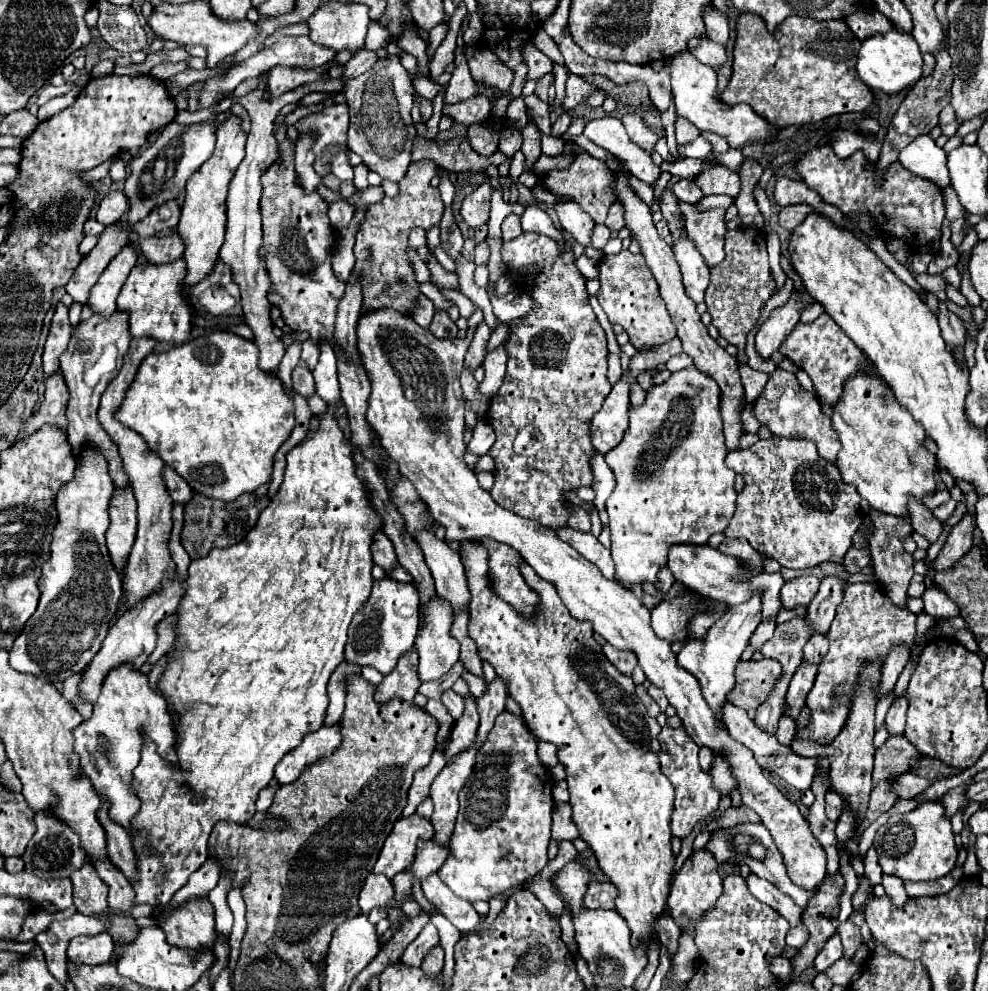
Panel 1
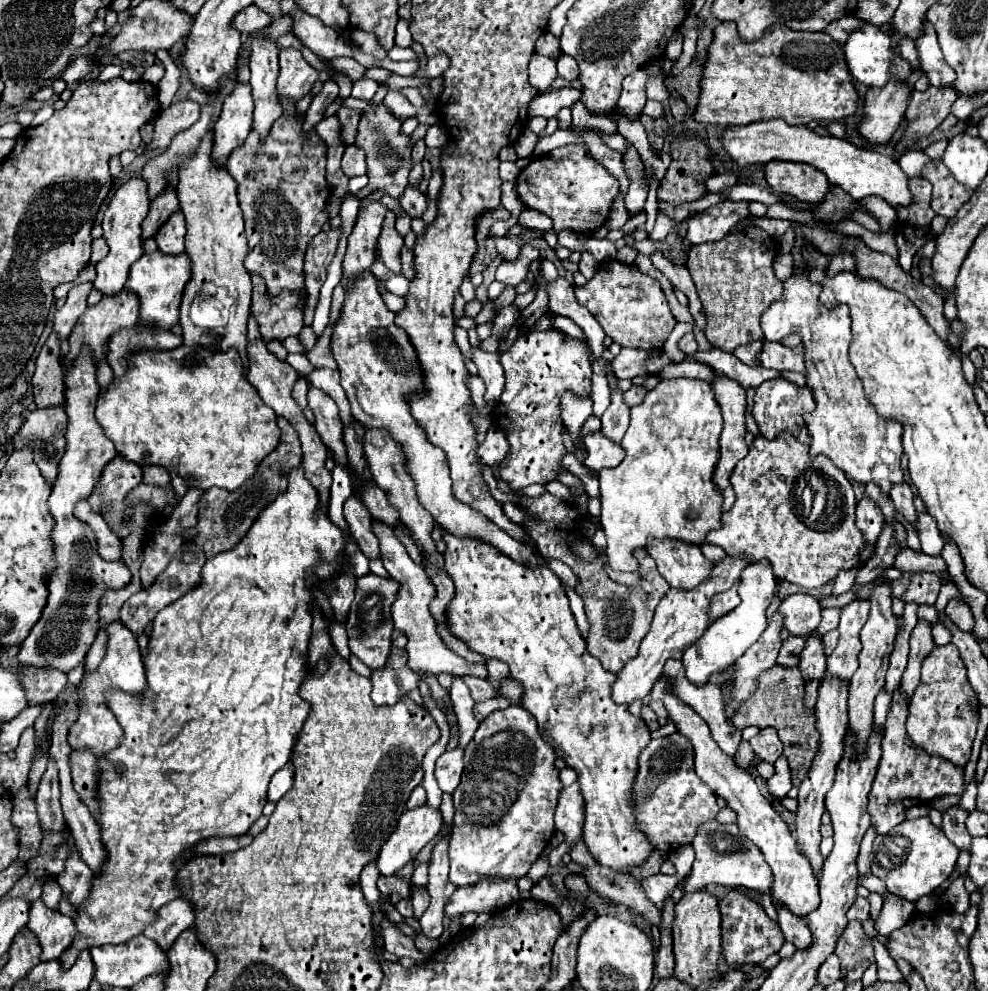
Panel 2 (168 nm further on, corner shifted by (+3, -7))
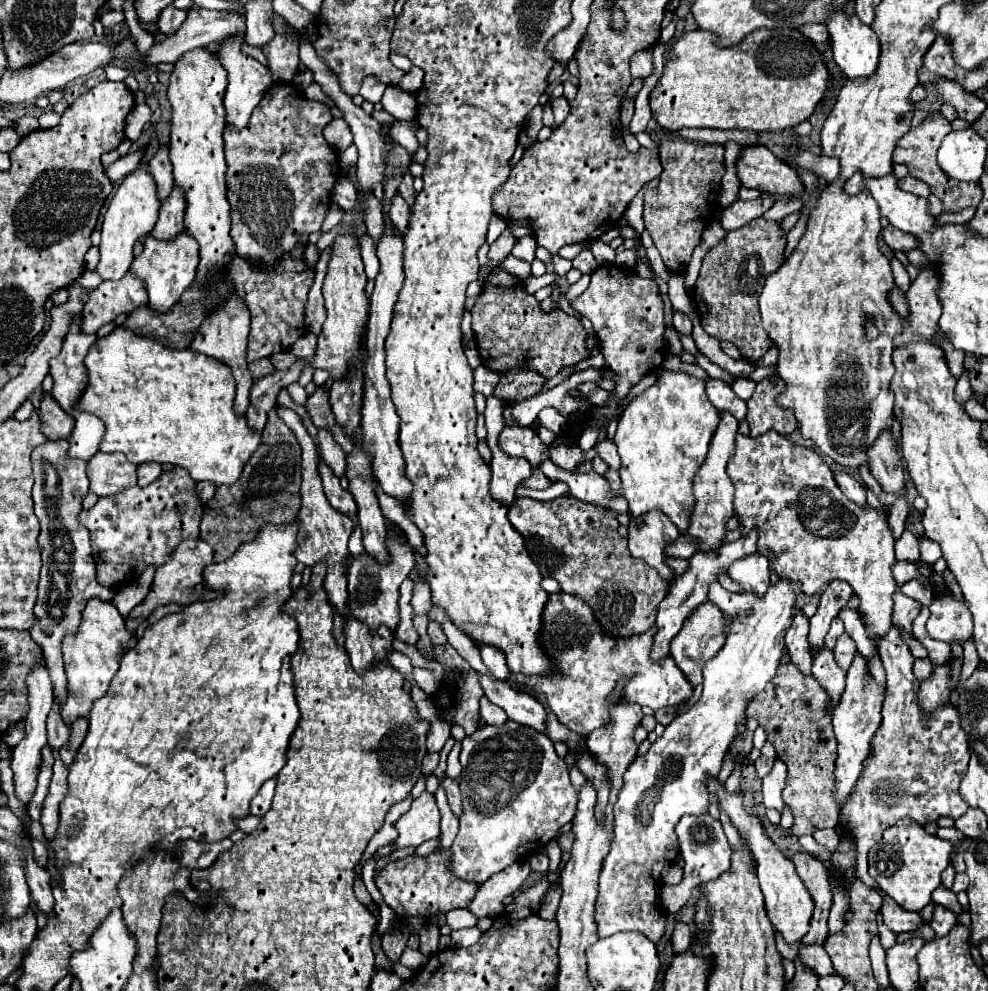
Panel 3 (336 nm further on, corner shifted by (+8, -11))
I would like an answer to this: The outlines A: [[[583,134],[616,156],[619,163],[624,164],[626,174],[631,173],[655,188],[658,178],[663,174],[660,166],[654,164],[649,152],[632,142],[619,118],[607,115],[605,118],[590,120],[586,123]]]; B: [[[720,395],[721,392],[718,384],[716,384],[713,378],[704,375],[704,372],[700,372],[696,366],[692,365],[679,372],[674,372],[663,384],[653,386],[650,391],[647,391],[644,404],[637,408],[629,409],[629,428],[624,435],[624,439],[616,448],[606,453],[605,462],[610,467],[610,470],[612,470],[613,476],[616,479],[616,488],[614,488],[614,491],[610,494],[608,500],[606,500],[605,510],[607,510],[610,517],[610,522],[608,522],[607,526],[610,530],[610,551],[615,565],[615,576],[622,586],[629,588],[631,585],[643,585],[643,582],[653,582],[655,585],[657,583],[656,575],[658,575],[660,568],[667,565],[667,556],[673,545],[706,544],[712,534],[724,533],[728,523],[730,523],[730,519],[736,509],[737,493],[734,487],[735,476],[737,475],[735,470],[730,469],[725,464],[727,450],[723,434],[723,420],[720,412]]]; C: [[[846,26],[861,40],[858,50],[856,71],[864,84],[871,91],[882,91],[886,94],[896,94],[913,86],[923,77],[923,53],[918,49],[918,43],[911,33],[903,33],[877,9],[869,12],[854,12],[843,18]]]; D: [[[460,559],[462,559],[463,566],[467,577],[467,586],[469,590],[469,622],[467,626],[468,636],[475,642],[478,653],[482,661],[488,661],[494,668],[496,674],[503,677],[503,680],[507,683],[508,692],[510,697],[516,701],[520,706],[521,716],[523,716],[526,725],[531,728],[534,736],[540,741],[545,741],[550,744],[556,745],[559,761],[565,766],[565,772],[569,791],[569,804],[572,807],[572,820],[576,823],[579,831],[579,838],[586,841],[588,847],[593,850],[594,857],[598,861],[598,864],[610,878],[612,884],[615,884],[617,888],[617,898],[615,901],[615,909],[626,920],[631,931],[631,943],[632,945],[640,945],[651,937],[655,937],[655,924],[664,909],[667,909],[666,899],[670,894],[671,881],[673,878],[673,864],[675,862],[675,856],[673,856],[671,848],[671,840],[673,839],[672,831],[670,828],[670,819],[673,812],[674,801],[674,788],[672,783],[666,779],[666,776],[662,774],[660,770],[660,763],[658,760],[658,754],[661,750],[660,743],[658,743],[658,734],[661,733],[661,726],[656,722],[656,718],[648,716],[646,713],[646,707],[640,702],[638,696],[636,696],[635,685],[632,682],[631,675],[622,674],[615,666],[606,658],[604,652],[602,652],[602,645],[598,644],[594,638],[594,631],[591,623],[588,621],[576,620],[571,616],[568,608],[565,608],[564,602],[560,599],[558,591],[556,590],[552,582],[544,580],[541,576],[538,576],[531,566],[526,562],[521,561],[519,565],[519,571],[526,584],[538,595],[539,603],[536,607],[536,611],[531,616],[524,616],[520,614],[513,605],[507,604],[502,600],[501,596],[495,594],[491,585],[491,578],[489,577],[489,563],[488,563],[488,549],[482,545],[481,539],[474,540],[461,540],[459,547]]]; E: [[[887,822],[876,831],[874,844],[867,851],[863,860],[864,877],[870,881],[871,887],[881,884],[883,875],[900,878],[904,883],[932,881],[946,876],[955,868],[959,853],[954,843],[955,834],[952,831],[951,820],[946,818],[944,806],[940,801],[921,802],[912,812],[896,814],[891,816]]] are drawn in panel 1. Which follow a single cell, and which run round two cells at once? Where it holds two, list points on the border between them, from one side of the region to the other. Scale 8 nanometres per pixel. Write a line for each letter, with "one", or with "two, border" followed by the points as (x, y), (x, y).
A: one
B: one
C: two, border (893, 29), (883, 33), (872, 33), (861, 41)
D: one
E: two, border (873, 844), (877, 854), (877, 863), (884, 874)

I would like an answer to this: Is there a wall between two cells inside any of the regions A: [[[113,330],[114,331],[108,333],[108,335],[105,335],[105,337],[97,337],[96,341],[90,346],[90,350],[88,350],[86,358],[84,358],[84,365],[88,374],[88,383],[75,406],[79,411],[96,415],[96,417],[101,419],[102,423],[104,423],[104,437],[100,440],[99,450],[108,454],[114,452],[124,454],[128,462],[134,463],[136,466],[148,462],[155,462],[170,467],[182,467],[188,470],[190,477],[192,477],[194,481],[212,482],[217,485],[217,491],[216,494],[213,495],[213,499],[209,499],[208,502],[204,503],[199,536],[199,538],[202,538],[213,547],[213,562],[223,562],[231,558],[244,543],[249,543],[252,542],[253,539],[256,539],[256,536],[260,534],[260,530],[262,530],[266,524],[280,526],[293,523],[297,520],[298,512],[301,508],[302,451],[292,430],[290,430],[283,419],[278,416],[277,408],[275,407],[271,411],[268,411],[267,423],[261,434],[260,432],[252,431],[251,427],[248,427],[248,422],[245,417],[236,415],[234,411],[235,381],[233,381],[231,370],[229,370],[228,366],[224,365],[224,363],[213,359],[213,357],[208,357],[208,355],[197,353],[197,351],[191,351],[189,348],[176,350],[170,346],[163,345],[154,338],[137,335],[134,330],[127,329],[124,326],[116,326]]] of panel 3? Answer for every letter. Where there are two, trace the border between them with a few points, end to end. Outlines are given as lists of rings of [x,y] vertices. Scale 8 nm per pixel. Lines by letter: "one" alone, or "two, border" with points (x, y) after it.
A: two, border (261, 434), (259, 444), (245, 463), (236, 480), (230, 485), (217, 486)

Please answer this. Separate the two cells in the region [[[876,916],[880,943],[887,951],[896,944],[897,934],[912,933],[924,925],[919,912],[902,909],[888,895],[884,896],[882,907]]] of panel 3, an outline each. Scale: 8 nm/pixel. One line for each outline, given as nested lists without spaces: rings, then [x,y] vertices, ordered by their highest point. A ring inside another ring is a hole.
[[[888,895],[884,896],[880,912],[884,918],[883,923],[897,934],[912,933],[924,925],[922,924],[919,912],[902,909]]]
[[[878,911],[876,916],[877,916],[876,925],[878,925],[880,943],[882,944],[884,950],[888,951],[888,949],[891,949],[892,946],[896,944],[897,933],[892,931],[889,927],[887,927],[883,923],[884,918],[882,917],[882,913],[880,911]]]

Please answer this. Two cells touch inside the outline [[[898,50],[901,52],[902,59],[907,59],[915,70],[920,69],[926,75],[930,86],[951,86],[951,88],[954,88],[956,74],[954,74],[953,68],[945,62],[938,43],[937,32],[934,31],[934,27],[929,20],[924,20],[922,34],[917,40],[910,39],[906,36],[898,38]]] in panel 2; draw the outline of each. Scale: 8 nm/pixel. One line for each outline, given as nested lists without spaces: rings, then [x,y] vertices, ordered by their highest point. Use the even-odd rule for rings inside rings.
[[[924,20],[922,34],[914,40],[917,49],[920,70],[926,75],[930,86],[954,88],[956,74],[942,55],[937,32],[929,20]]]
[[[902,36],[898,38],[898,50],[901,52],[902,59],[907,59],[915,70],[920,69],[917,49],[914,45],[914,39]]]

